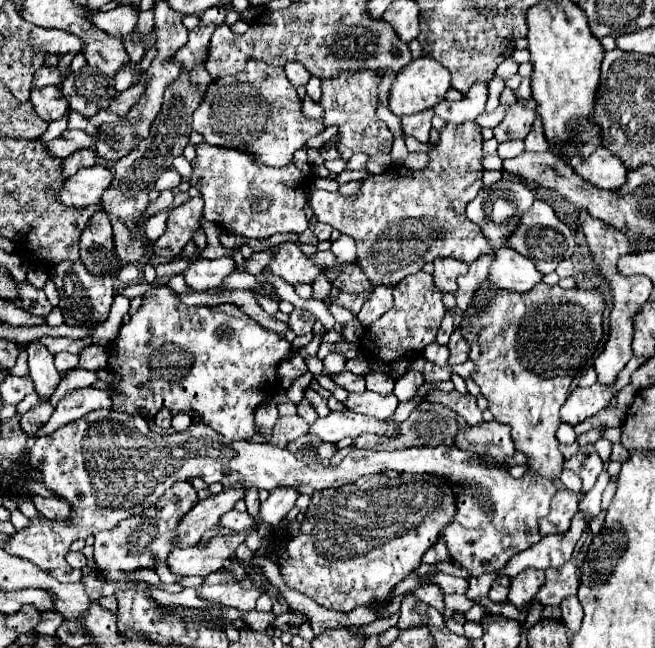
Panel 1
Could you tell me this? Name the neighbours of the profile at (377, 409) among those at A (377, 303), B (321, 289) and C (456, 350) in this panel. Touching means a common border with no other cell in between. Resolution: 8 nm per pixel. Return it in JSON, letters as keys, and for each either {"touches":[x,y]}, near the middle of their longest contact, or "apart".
{"A":"apart","B":"apart","C":"apart"}

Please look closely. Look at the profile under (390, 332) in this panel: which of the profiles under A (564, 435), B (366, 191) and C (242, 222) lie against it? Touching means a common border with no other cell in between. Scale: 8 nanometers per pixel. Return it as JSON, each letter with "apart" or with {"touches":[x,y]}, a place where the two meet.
{"A":"apart","B":{"touches":[407,275]},"C":"apart"}

